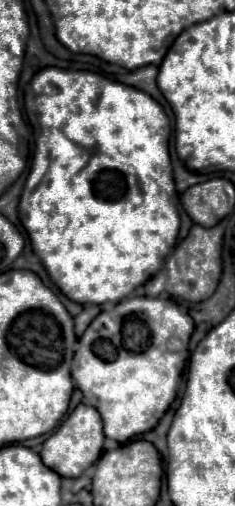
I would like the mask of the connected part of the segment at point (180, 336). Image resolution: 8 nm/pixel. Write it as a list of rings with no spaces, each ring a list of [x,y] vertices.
[[[147,296],[122,300],[113,310],[101,312],[89,324],[79,340],[71,376],[83,392],[83,402],[99,410],[107,438],[125,444],[133,436],[145,434],[157,426],[175,400],[191,332],[191,316],[181,312],[173,300]]]

